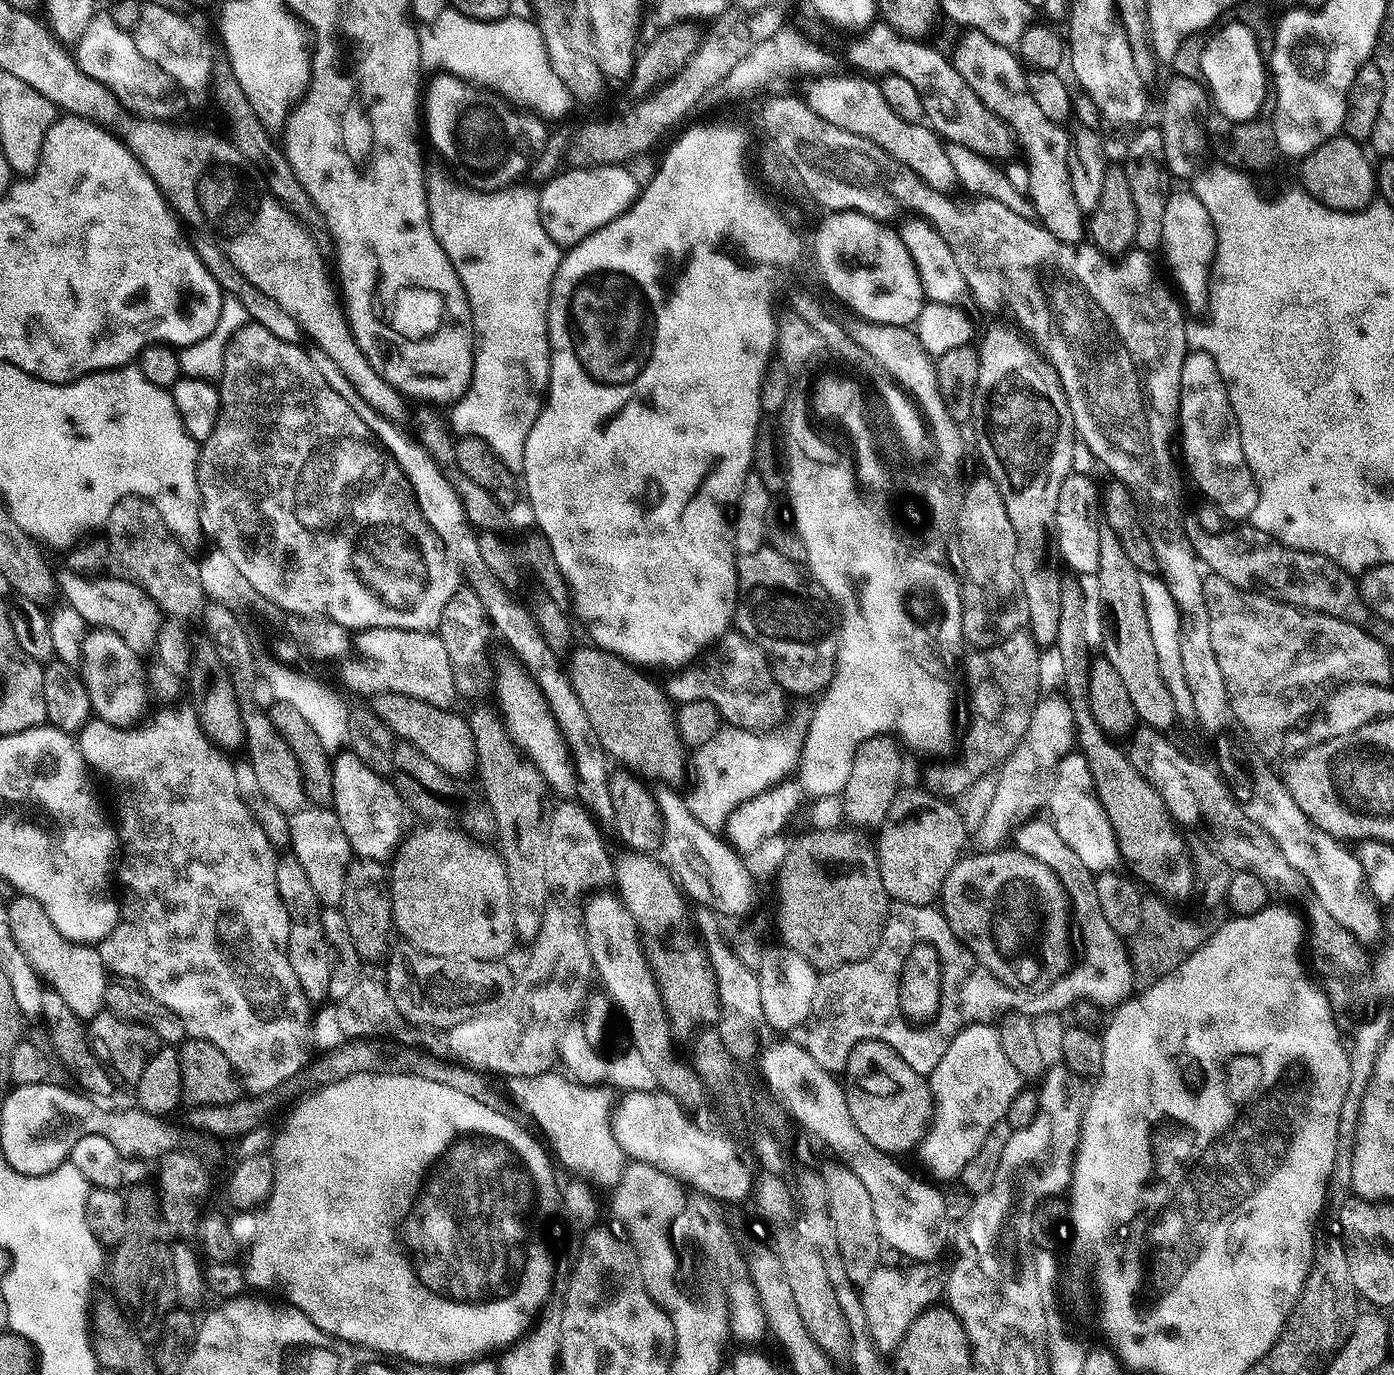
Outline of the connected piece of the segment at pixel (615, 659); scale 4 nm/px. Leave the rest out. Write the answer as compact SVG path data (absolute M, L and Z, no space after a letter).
M592 650L588 657L578 657L576 672L580 676L571 677L573 690L576 691L578 701L586 710L590 725L594 726L594 731L598 734L598 739L607 755L613 761L621 760L624 763L621 765L627 766L633 773L649 781L661 780L658 782L664 786L680 786L684 780L684 771L688 768L688 760L690 764L690 756L676 725L673 701L666 695L665 689L661 685L659 688L648 677L651 675L645 674L637 665L629 664L621 656L615 656L612 652L603 650Z

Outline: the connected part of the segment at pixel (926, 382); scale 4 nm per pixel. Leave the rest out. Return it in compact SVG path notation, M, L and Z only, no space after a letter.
M852 318L852 321L846 324L846 331L850 339L856 343L856 348L860 352L864 351L870 359L877 360L888 371L885 373L897 382L912 400L921 405L929 404L932 408L945 407L946 396L940 393L942 384L938 379L937 365L911 327L899 324L875 324L870 320Z

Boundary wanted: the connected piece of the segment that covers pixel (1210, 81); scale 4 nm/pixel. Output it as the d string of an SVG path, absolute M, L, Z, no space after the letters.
M1237 20L1222 28L1217 27L1210 35L1212 35L1201 56L1200 70L1201 77L1207 86L1209 95L1215 100L1218 107L1217 113L1223 115L1225 121L1229 123L1241 124L1243 122L1253 121L1261 112L1259 112L1265 98L1266 90L1269 91L1270 80L1268 77L1268 68L1266 60L1262 58L1258 42L1256 40L1257 33L1248 24Z

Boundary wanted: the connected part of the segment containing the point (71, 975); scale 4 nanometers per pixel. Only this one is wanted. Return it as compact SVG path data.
M16 894L8 902L10 914L10 934L14 934L14 942L18 942L18 950L26 954L30 966L49 989L56 991L74 1014L84 1022L97 1016L104 1008L104 995L110 983L110 973L105 968L99 951L90 944L75 944L58 930L54 930L54 922L42 910L42 906L34 898Z

